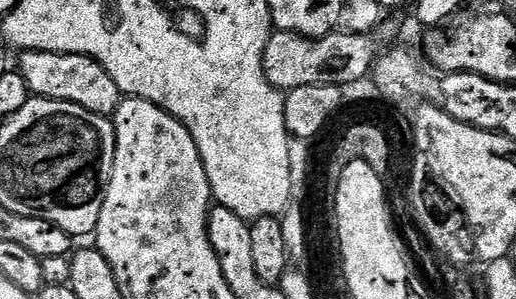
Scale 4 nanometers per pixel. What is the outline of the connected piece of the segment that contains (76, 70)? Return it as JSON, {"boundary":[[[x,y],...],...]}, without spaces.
{"boundary":[[[25,50],[19,58],[19,73],[36,97],[79,104],[96,114],[116,115],[123,101],[121,86],[108,74],[107,68],[86,54]]]}

